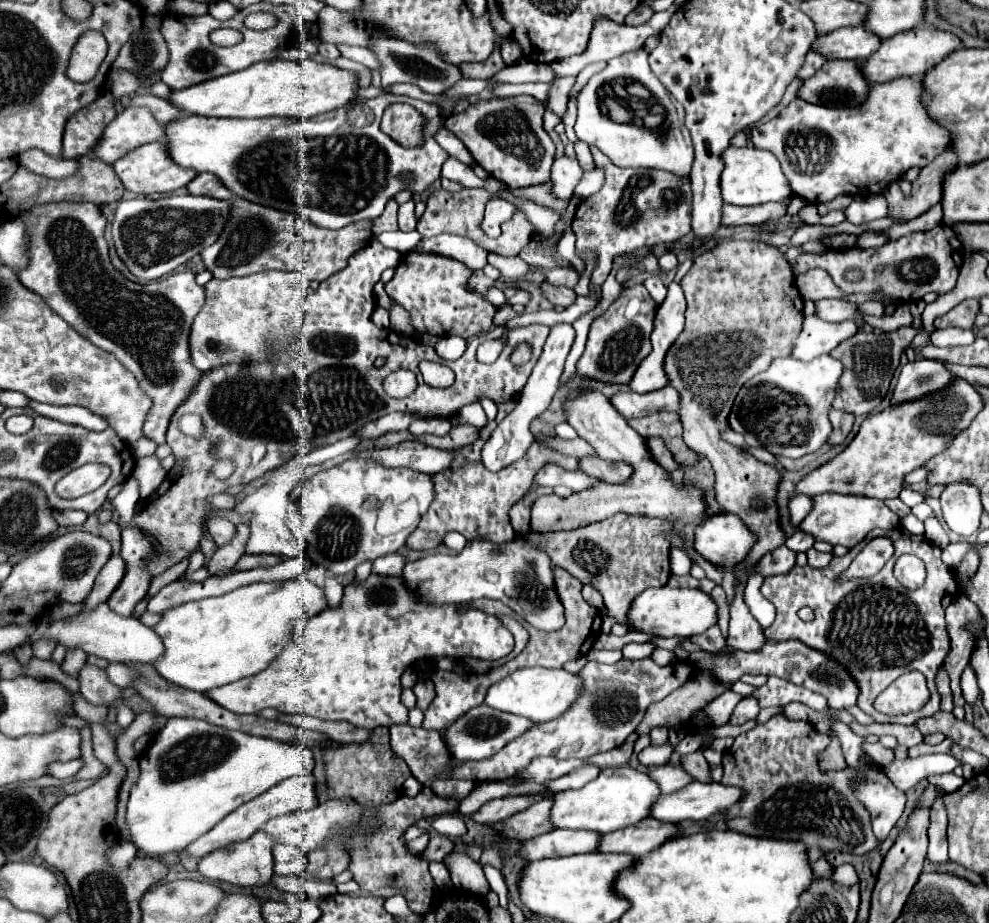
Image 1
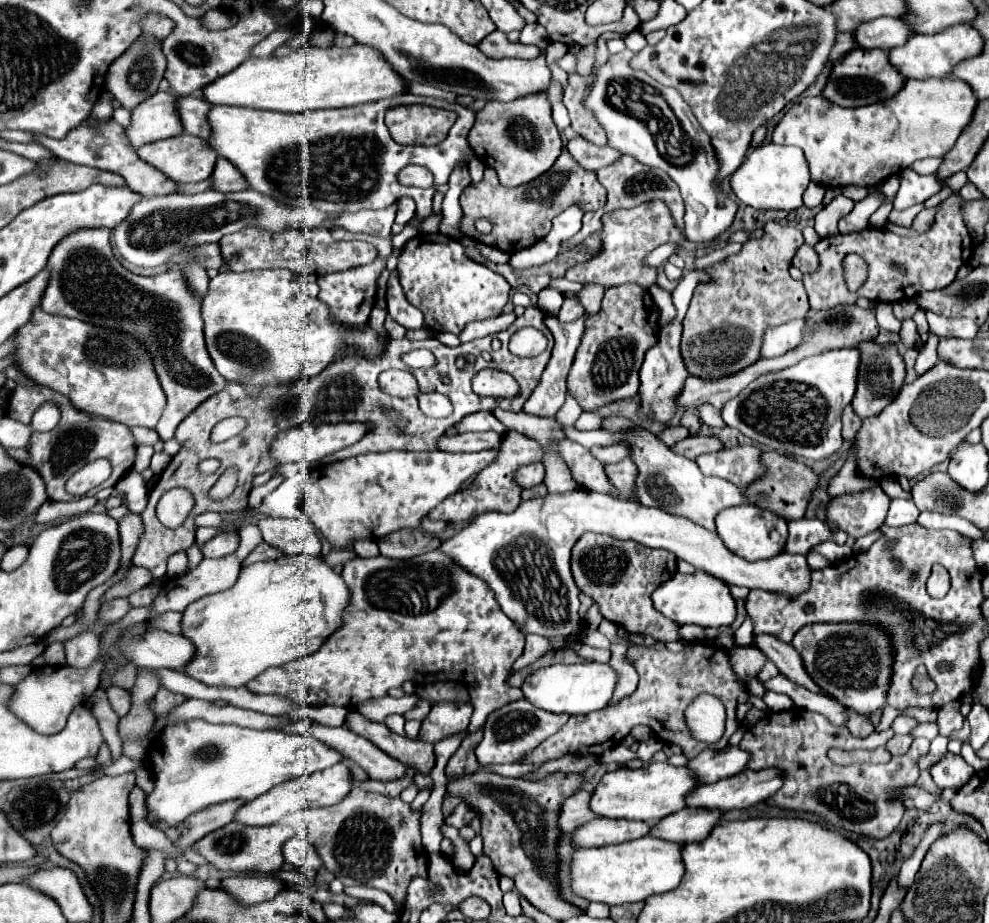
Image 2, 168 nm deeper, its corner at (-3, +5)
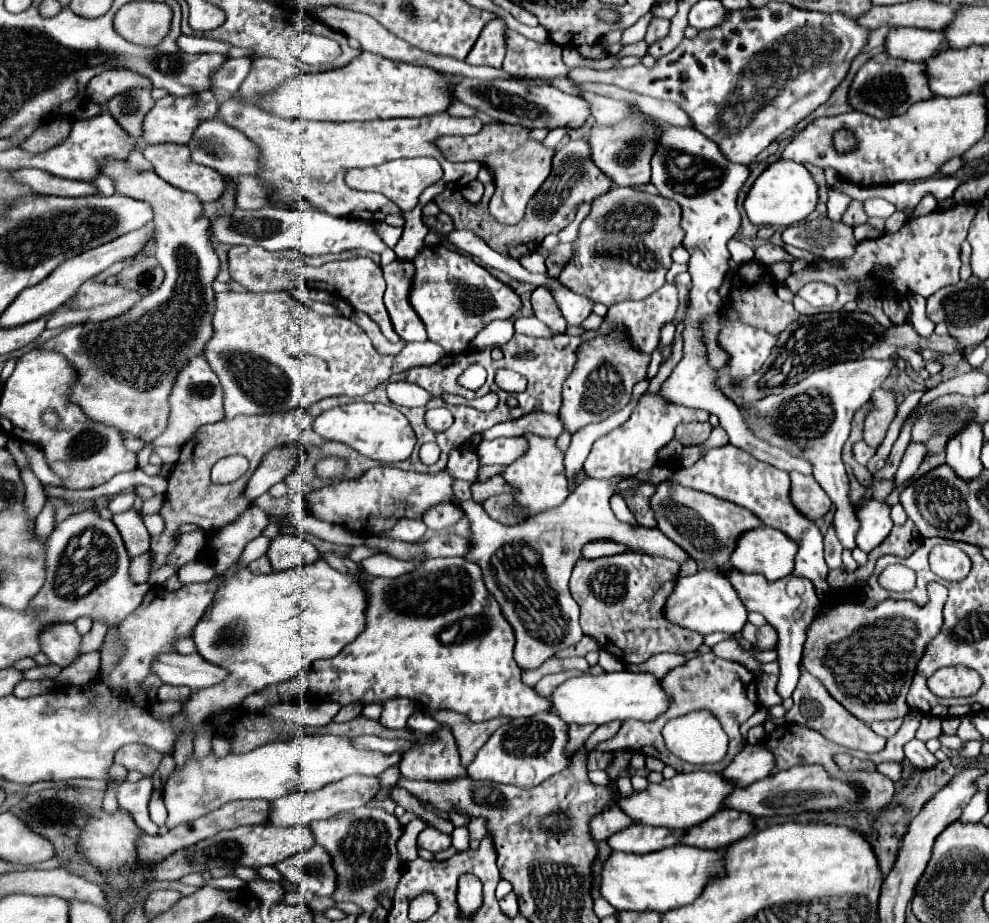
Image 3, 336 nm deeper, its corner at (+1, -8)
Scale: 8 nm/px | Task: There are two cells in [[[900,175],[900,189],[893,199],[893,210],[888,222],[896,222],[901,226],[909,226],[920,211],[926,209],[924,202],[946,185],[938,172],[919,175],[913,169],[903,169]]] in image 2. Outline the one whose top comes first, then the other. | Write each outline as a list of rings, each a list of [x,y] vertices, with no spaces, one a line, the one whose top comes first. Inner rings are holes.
[[[903,169],[900,175],[900,189],[893,199],[893,209],[905,210],[916,205],[924,203],[941,191],[946,182],[938,177],[938,172],[929,175],[919,175],[913,169]]]
[[[924,203],[911,205],[911,207],[905,210],[893,209],[889,214],[888,222],[896,222],[896,224],[901,226],[909,226],[915,216],[917,216],[920,211],[923,211],[923,209],[926,209]]]

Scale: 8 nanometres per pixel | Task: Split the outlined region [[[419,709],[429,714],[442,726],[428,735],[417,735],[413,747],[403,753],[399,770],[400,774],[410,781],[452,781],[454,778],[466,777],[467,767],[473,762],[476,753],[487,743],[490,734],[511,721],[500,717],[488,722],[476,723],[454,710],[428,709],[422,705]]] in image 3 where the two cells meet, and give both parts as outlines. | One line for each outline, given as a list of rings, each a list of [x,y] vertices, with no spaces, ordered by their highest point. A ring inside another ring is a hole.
[[[422,705],[419,706],[419,709],[429,714],[439,724],[448,725],[451,728],[458,746],[460,763],[464,769],[467,769],[469,764],[473,762],[476,753],[487,743],[490,734],[511,721],[508,718],[500,717],[488,722],[476,723],[454,710],[428,709]]]
[[[448,725],[428,735],[417,735],[413,747],[403,753],[399,770],[410,781],[452,781],[467,774]]]

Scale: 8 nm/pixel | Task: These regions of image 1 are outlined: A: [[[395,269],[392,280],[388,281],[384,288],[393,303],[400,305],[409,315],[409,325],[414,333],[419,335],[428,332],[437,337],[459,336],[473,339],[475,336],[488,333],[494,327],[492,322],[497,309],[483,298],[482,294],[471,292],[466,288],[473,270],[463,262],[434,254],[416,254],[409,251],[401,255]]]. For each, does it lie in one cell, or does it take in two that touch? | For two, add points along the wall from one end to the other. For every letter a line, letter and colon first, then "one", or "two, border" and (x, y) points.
A: one

